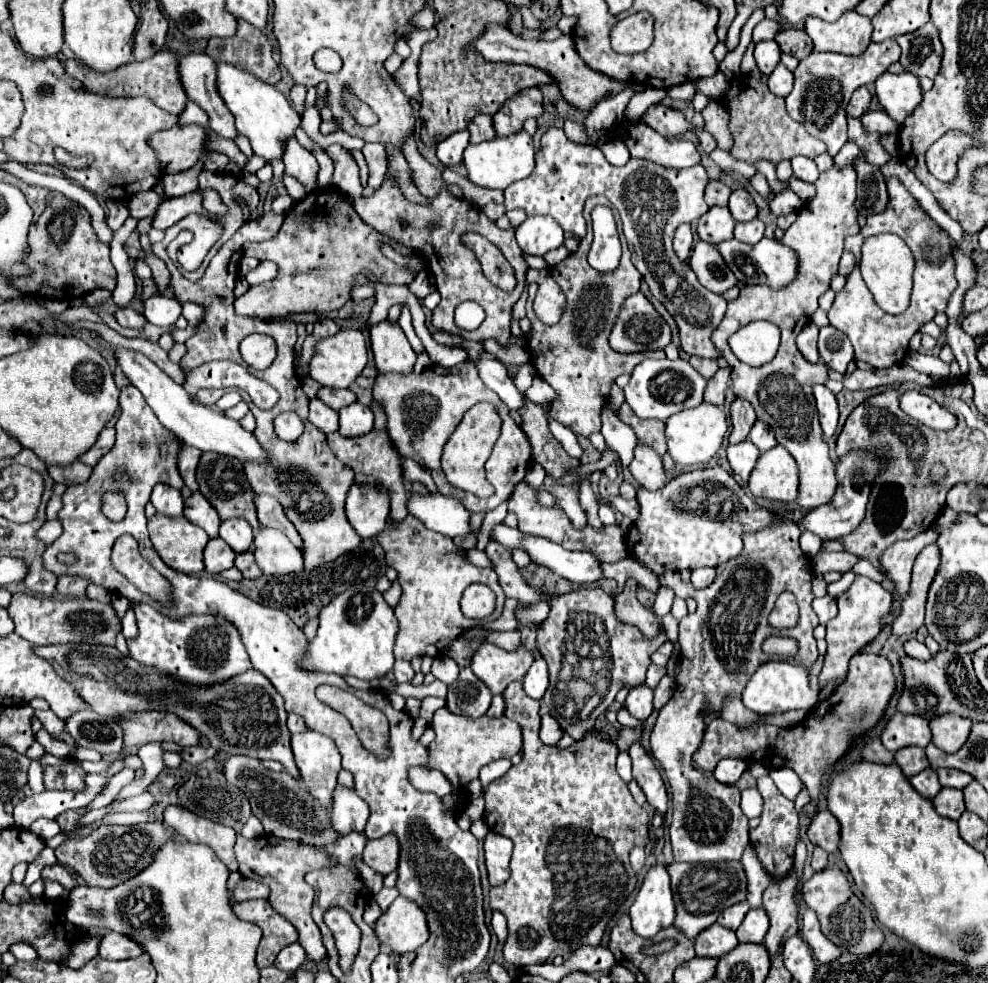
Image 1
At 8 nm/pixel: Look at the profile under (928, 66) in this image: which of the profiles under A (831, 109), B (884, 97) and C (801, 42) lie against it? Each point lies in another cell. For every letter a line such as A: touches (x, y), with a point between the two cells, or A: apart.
A: touches (899, 48)
B: touches (912, 73)
C: apart

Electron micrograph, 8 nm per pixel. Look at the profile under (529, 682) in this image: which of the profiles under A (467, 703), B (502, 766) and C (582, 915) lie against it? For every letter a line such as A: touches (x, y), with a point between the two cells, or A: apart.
A: apart
B: apart
C: touches (528, 695)

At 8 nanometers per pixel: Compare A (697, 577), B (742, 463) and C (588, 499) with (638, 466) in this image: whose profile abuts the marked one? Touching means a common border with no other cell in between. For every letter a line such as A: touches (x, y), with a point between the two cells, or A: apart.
A: apart
B: apart
C: apart

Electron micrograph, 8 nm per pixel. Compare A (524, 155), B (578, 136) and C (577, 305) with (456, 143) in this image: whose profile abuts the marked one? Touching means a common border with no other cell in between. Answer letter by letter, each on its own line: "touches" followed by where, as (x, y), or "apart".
A: touches (463, 153)
B: apart
C: apart

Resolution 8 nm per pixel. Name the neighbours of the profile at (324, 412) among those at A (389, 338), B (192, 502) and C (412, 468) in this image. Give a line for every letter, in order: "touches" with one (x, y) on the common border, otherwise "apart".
A: apart
B: apart
C: apart

